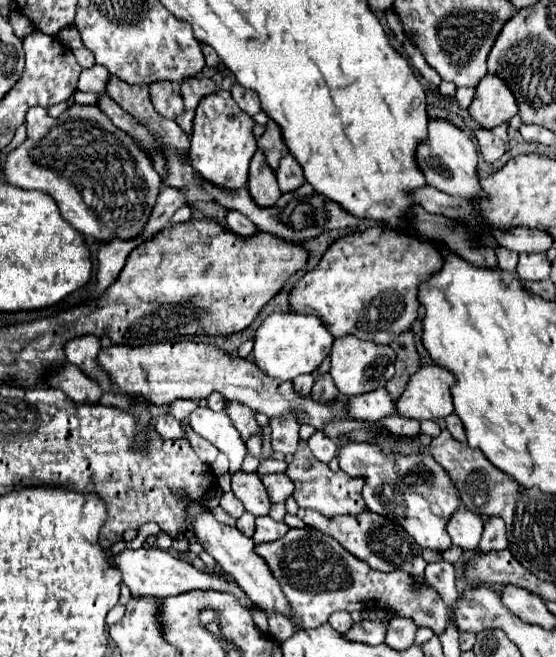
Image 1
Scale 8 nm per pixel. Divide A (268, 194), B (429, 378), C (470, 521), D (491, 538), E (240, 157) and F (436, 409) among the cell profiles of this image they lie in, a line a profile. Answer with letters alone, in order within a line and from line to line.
A
B F
C
D
E

